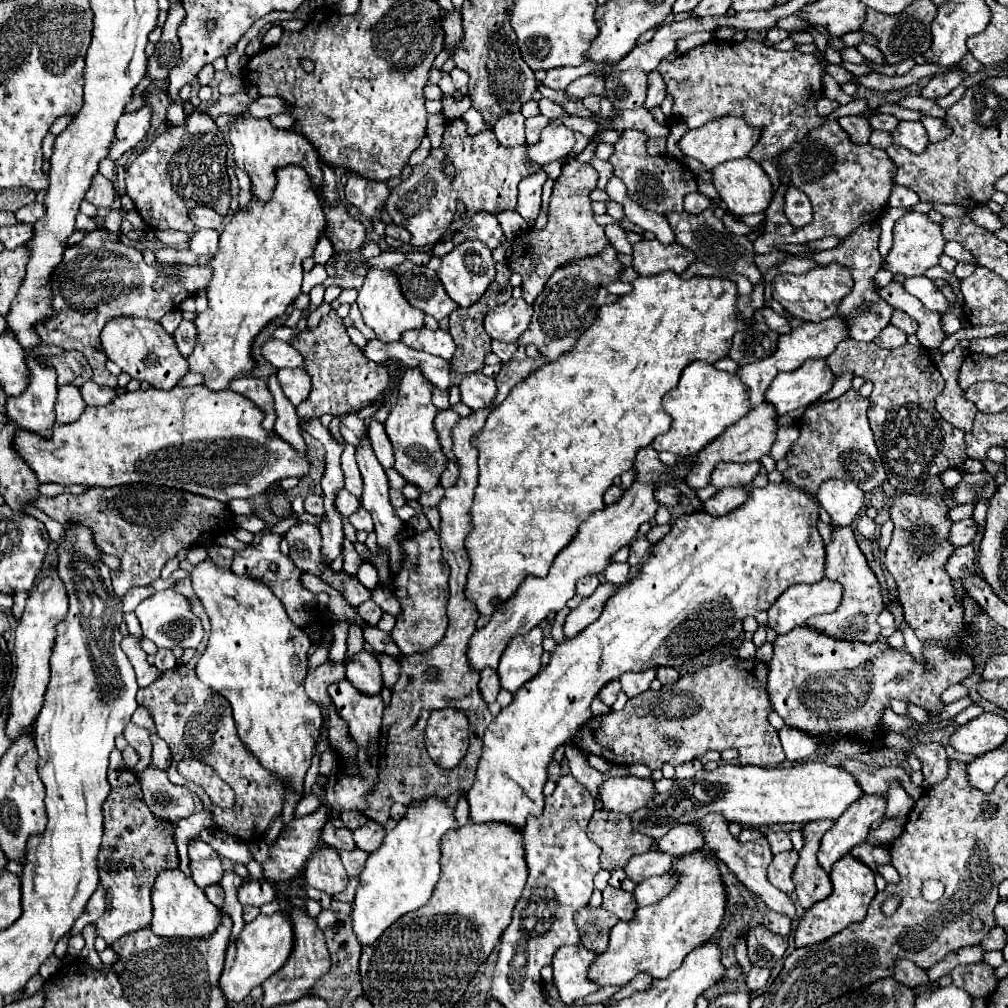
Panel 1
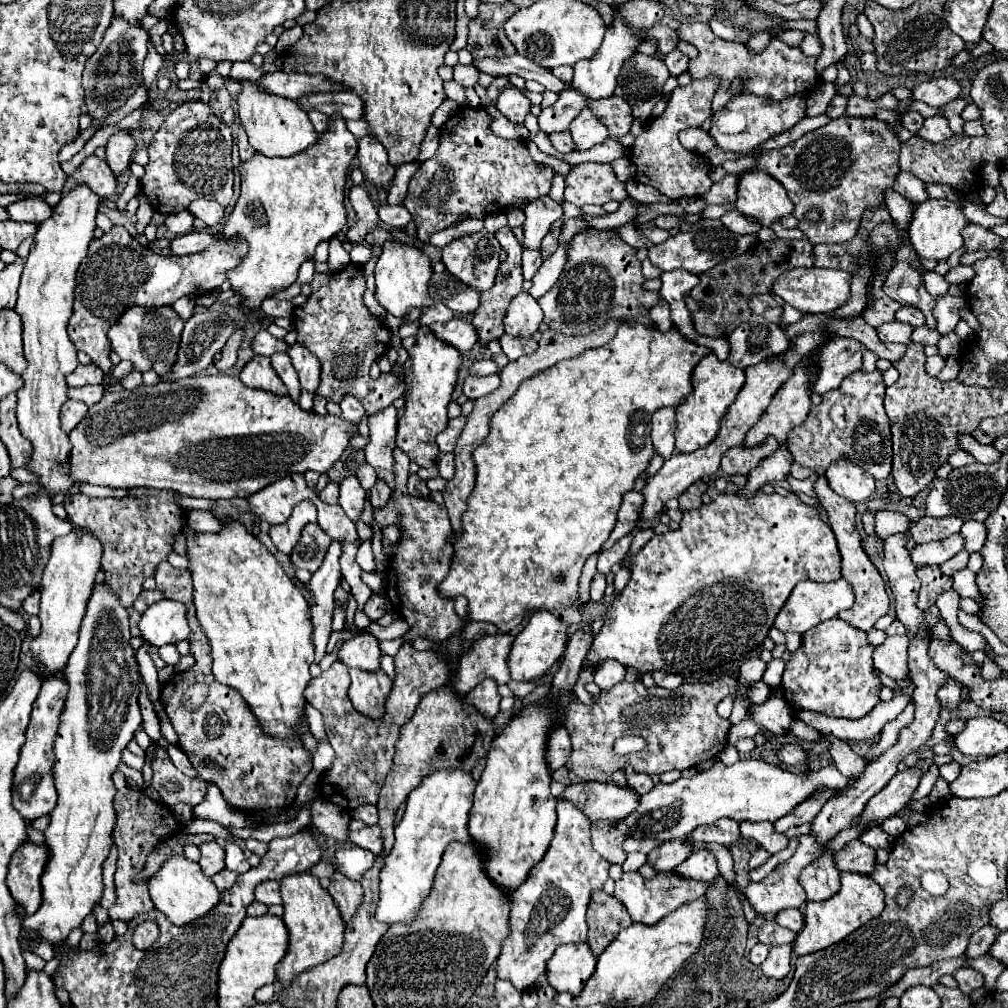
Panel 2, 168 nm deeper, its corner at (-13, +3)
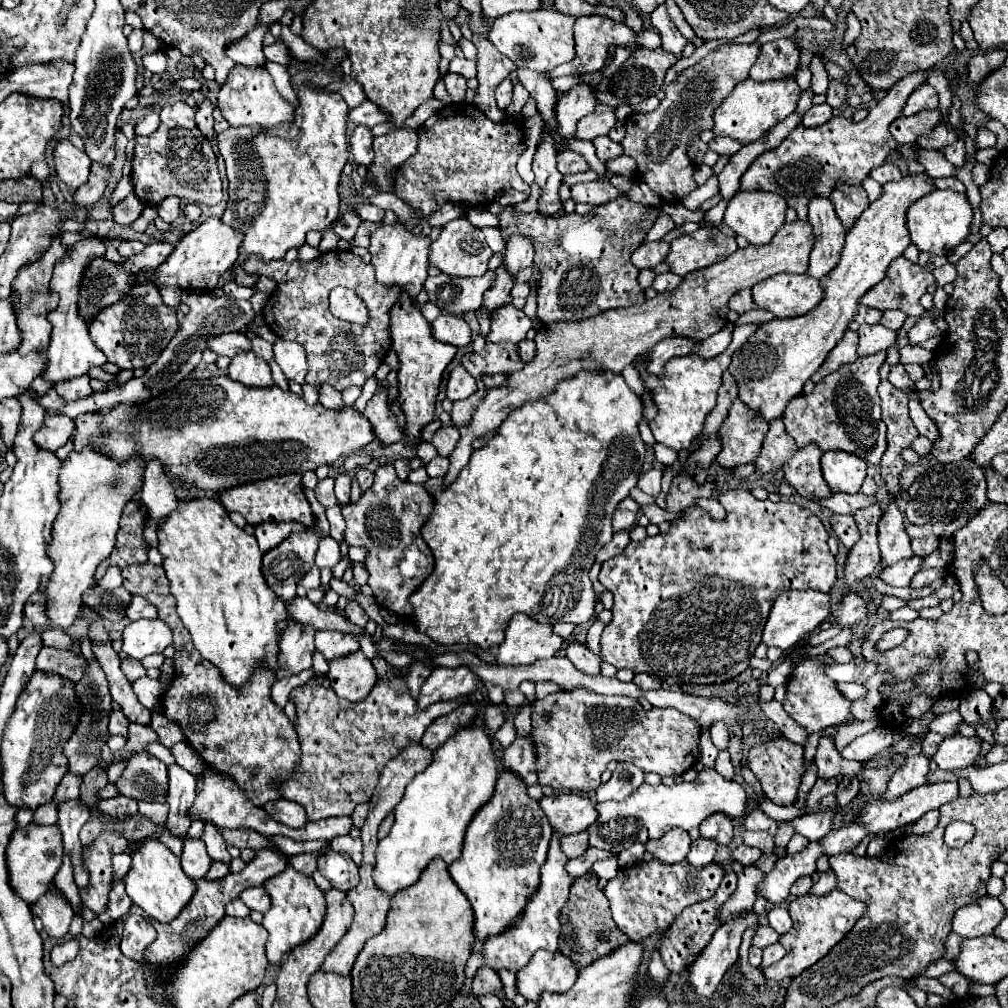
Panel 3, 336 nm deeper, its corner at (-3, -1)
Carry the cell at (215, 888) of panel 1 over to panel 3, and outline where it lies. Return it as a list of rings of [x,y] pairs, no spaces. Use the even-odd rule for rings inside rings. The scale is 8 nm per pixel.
[[[213,863],[205,877],[207,877],[207,881],[215,881],[215,879],[223,879],[227,873],[229,873],[229,867],[225,863]]]

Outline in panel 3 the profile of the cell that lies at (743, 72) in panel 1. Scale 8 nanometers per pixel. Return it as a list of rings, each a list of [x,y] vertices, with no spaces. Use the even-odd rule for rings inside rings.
[[[777,39],[761,45],[759,57],[751,67],[749,77],[759,83],[795,77],[797,65],[799,65],[797,45],[791,39]]]

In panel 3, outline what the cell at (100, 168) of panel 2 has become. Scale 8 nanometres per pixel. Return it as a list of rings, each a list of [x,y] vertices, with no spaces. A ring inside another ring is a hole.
[[[61,141],[55,147],[55,171],[71,191],[77,191],[79,187],[83,187],[83,183],[87,183],[89,169],[91,159],[71,141]]]

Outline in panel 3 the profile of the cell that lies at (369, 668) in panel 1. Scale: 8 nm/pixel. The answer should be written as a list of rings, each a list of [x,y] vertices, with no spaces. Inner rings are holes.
[[[319,631],[319,635],[315,635],[315,647],[317,651],[323,653],[327,663],[361,649],[355,637],[339,633],[339,631]]]

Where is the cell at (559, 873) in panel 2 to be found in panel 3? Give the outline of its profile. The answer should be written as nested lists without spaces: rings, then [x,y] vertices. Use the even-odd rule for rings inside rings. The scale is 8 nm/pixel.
[[[553,831],[547,861],[541,867],[541,881],[539,881],[537,891],[529,897],[523,913],[513,921],[513,925],[507,931],[487,939],[483,943],[483,953],[473,953],[471,955],[471,959],[467,961],[467,977],[473,977],[481,967],[491,967],[495,971],[507,969],[507,971],[517,973],[521,967],[525,967],[531,961],[535,951],[539,951],[539,949],[559,951],[559,935],[561,935],[559,917],[561,917],[563,905],[569,899],[569,889],[577,879],[577,877],[569,875],[569,871],[565,867],[569,857],[563,855],[563,851],[561,851],[561,839],[563,837],[565,837],[565,833]]]

